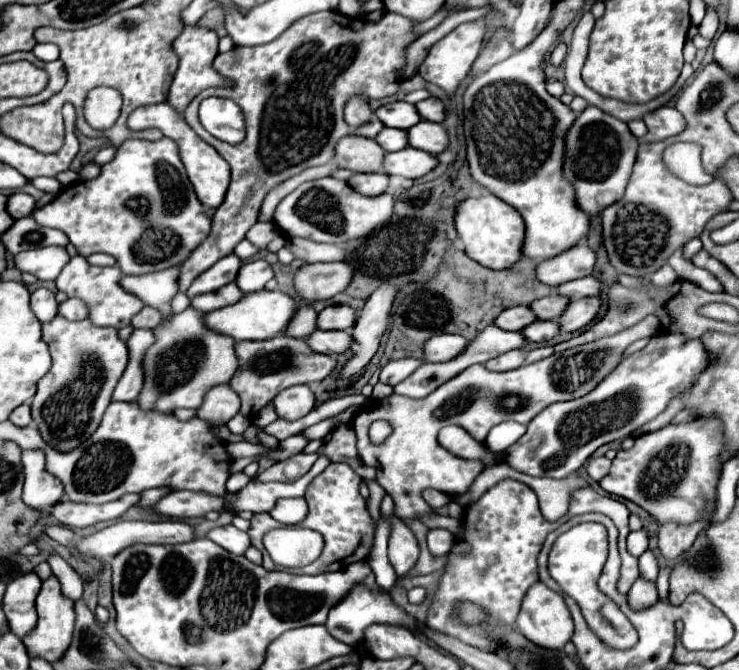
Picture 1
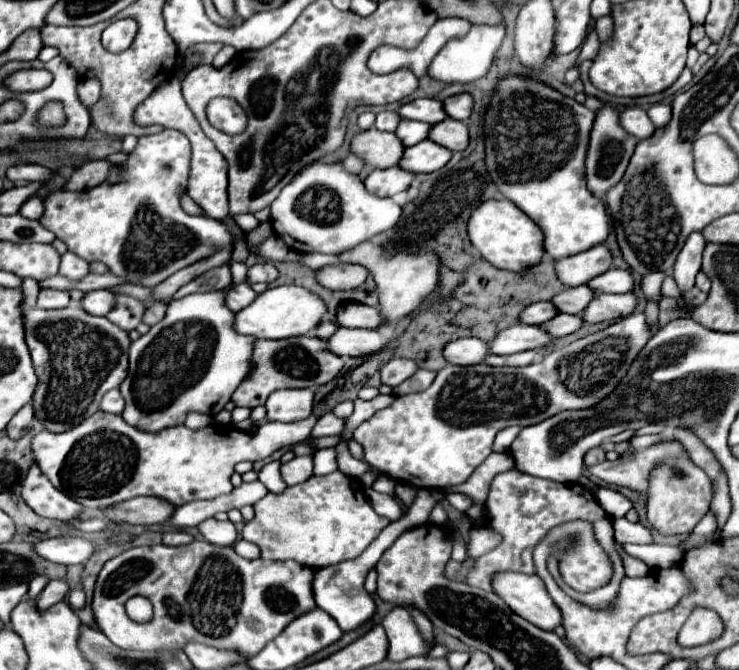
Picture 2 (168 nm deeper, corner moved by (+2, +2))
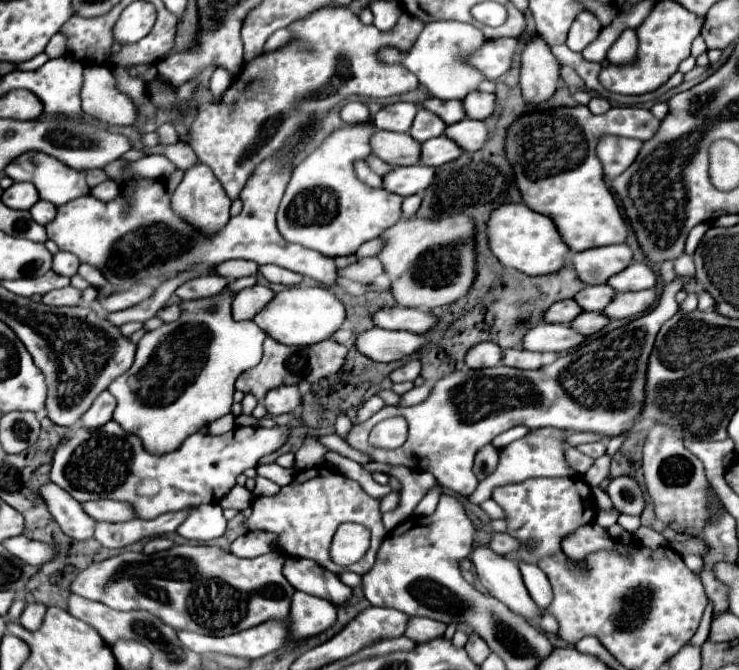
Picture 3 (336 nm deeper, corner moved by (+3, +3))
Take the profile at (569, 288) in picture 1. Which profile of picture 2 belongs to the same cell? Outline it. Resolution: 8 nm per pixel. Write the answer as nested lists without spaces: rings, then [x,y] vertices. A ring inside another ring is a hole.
[[[609,269],[603,275],[593,277],[587,287],[595,293],[629,293],[633,289],[633,277],[629,271]]]

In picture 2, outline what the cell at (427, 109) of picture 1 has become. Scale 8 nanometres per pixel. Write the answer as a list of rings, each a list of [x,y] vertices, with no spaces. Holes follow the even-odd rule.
[[[467,93],[453,95],[443,101],[443,109],[445,109],[447,117],[459,119],[459,121],[465,121],[471,115],[471,105],[473,105],[473,99]]]

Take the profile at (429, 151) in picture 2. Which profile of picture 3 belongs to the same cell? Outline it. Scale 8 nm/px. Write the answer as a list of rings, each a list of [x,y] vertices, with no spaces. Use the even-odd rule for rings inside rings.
[[[438,136],[438,138],[430,138],[428,142],[422,144],[422,164],[426,166],[442,166],[446,162],[456,160],[464,150],[450,138],[446,136]]]

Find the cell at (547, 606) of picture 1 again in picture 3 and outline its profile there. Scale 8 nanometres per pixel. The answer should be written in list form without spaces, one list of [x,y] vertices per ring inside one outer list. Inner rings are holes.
[[[488,544],[472,548],[470,560],[490,596],[494,596],[520,616],[526,616],[530,620],[536,620],[540,616],[542,610],[530,598],[516,562],[492,552]]]

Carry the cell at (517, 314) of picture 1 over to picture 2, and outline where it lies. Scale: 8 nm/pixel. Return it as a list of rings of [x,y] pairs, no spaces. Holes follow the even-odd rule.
[[[549,301],[531,303],[531,305],[527,305],[527,307],[519,313],[519,321],[521,321],[521,323],[527,323],[527,325],[541,325],[541,323],[549,321],[555,313],[557,313],[557,309],[555,309]]]

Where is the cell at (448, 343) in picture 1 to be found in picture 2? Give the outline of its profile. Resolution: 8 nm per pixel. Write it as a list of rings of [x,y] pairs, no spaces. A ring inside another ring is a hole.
[[[461,337],[455,341],[449,341],[443,347],[443,357],[451,365],[475,365],[483,363],[483,359],[489,355],[489,347],[485,341],[475,337]]]

